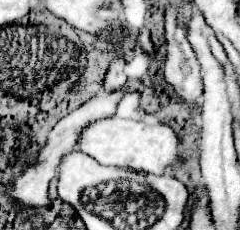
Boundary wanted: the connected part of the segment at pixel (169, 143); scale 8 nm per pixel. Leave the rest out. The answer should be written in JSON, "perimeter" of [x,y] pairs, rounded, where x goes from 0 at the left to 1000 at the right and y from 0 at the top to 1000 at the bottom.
{"perimeter":[[[438,509],[413,526],[379,526],[321,604],[321,630],[346,665],[413,700],[421,717],[496,717],[546,726],[613,752],[688,752],[713,761],[713,717],[738,700],[746,613],[713,552],[696,543],[621,543],[596,526]]]}

